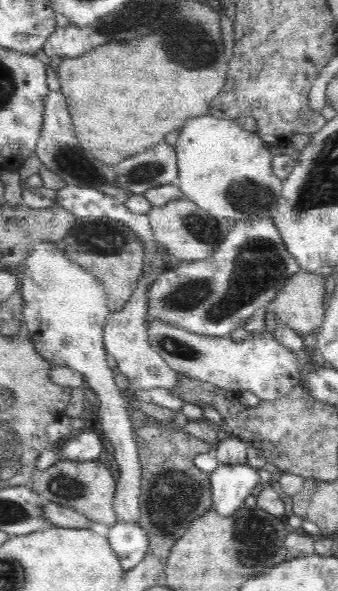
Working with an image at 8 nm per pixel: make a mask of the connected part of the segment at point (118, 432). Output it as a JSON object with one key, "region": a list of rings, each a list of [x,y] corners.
{"region":[[[36,242],[34,246],[32,246],[32,250],[29,251],[28,256],[25,258],[25,261],[22,263],[21,270],[19,272],[20,278],[20,287],[18,288],[21,297],[23,298],[24,304],[21,310],[22,322],[25,322],[26,328],[28,332],[30,332],[30,340],[33,342],[35,346],[35,351],[46,361],[51,364],[51,366],[66,366],[71,368],[72,370],[76,370],[81,372],[86,378],[86,385],[91,389],[94,394],[98,397],[99,400],[99,409],[97,410],[97,417],[99,418],[99,430],[102,430],[104,434],[106,434],[108,440],[110,440],[110,444],[114,447],[113,456],[115,458],[117,464],[117,473],[116,476],[116,484],[115,485],[115,494],[113,498],[113,507],[116,511],[117,517],[122,518],[122,522],[126,523],[138,523],[139,518],[141,517],[141,510],[139,505],[139,496],[141,489],[141,462],[139,461],[139,452],[138,445],[136,444],[136,439],[134,438],[135,430],[132,429],[132,420],[130,420],[130,416],[128,415],[128,410],[126,409],[126,402],[124,399],[124,394],[119,386],[115,383],[115,376],[112,369],[108,363],[106,363],[106,354],[105,346],[104,346],[104,326],[106,324],[106,320],[108,320],[109,308],[108,301],[106,296],[106,291],[104,290],[103,285],[94,277],[91,276],[86,270],[83,270],[80,265],[68,260],[66,255],[62,251],[61,245],[54,242]]]}

